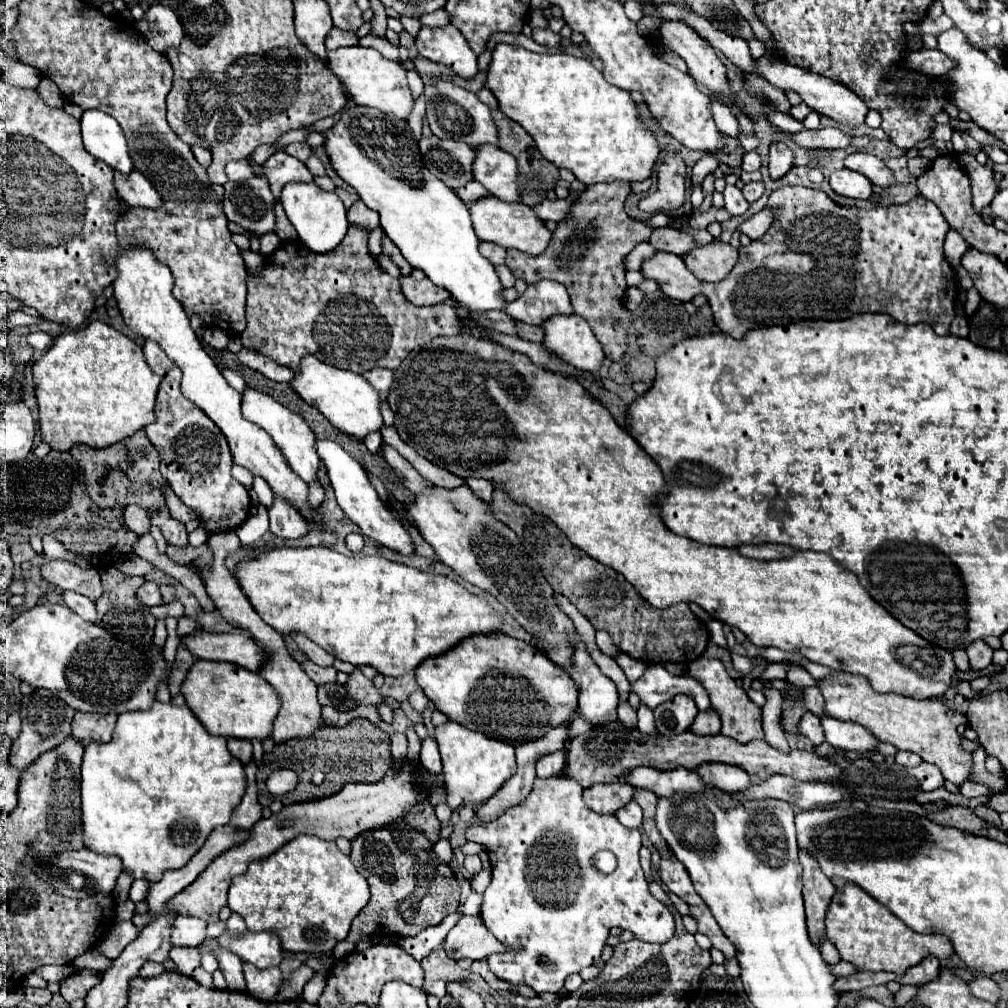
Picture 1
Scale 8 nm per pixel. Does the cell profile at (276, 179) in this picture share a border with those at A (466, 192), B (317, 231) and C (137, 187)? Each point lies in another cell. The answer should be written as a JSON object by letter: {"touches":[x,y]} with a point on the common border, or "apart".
{"A":"apart","B":{"touches":[292,183]},"C":"apart"}

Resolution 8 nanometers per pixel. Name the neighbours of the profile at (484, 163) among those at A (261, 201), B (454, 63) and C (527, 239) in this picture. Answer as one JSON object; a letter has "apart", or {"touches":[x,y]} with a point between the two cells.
{"A":"apart","B":"apart","C":{"touches":[504,201]}}

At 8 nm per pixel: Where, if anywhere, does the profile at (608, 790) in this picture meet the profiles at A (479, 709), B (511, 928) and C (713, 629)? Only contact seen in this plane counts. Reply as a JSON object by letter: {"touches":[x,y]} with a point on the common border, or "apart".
{"A":"apart","B":{"touches":[591,808]},"C":"apart"}

